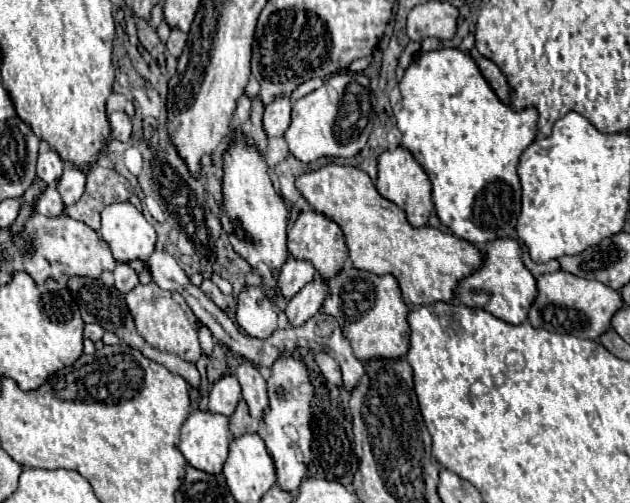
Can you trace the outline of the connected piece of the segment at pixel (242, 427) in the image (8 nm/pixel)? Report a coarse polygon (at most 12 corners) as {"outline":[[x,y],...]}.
{"outline":[[241,399],[229,417],[231,435],[257,433],[259,421],[251,419]]}

